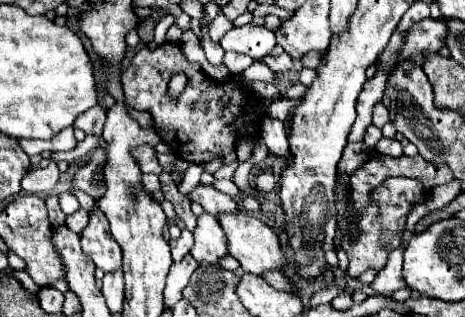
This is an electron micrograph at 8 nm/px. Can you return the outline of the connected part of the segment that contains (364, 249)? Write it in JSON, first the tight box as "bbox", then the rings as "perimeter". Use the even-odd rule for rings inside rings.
{"bbox":[343,177,427,277],"perimeter":[[[393,177],[387,179],[381,187],[377,187],[375,191],[371,191],[371,205],[361,213],[361,221],[359,221],[359,237],[355,245],[349,245],[349,235],[345,235],[343,239],[343,249],[349,257],[349,275],[351,277],[359,277],[363,271],[377,269],[381,271],[387,263],[387,245],[395,235],[401,235],[405,229],[405,221],[409,211],[423,203],[427,199],[427,195],[423,195],[423,187],[421,183],[417,183],[417,179],[405,179],[405,177]]]}

